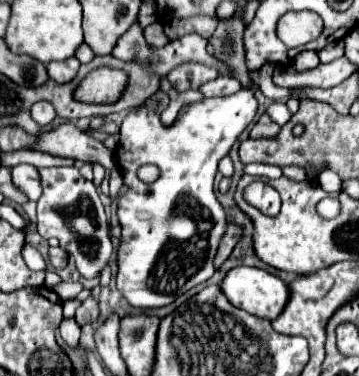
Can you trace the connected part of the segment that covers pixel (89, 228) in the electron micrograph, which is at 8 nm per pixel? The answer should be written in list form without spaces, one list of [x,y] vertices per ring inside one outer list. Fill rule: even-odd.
[[[50,167],[40,169],[44,193],[38,199],[38,233],[44,239],[56,237],[60,247],[66,249],[76,263],[76,269],[84,279],[94,279],[108,265],[114,251],[110,239],[110,223],[104,213],[104,205],[92,181],[80,179],[74,167]]]

